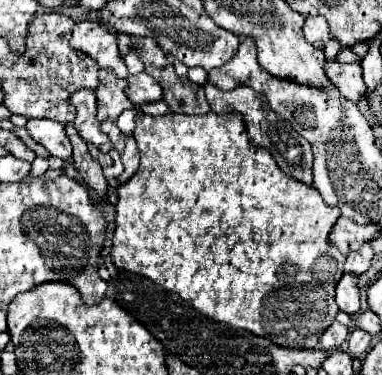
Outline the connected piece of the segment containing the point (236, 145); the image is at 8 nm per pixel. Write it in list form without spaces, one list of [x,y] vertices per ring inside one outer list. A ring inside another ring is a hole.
[[[239,112],[233,114],[203,114],[203,116],[187,116],[187,114],[165,114],[165,116],[149,116],[149,114],[137,114],[135,120],[135,132],[133,138],[141,152],[141,166],[137,174],[123,186],[119,186],[117,196],[117,228],[115,228],[115,240],[111,248],[111,258],[119,270],[141,274],[155,284],[163,286],[169,292],[179,294],[185,302],[189,302],[193,308],[197,308],[201,314],[213,318],[215,322],[229,324],[233,328],[249,330],[257,336],[265,336],[269,340],[275,340],[275,344],[285,348],[317,348],[321,334],[325,328],[335,320],[337,316],[337,304],[335,304],[335,286],[343,276],[343,264],[345,256],[329,244],[327,236],[341,216],[339,208],[325,204],[325,200],[319,196],[319,192],[313,186],[307,186],[291,176],[287,176],[273,160],[273,156],[265,148],[255,148],[245,132],[243,118]]]

